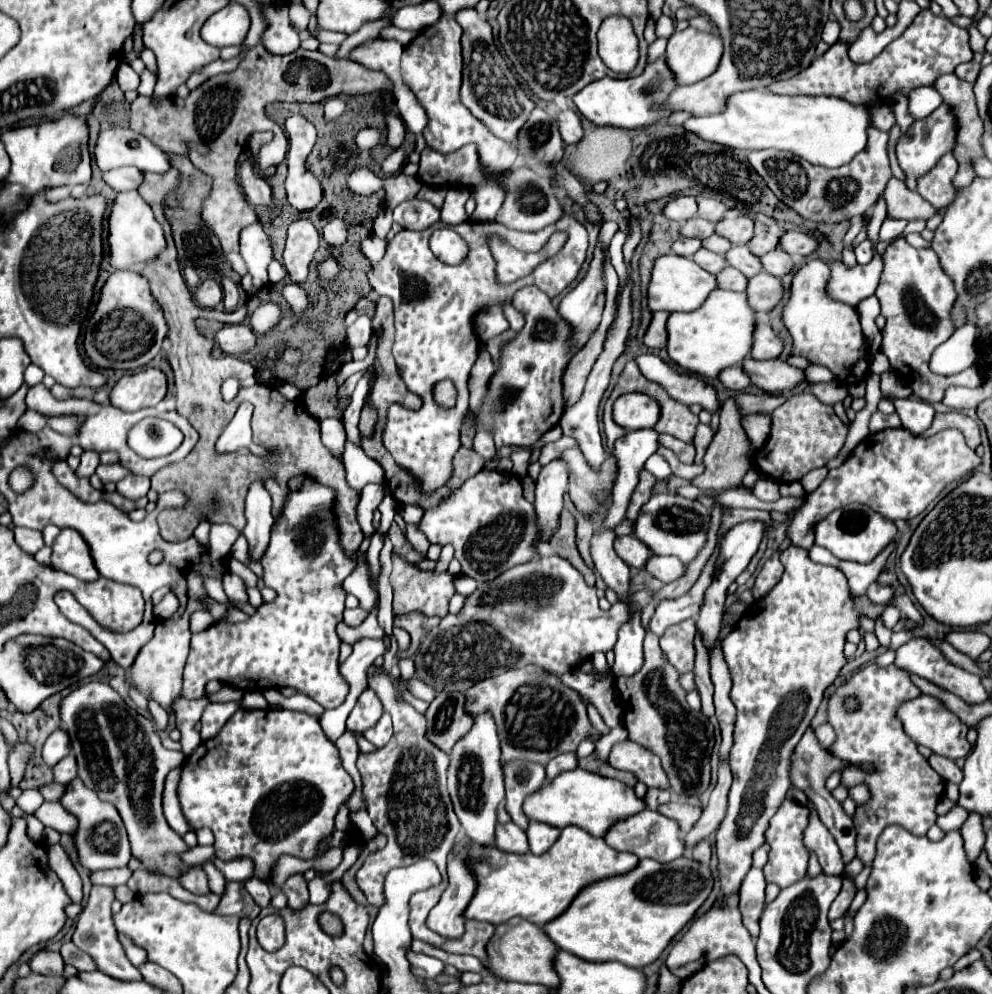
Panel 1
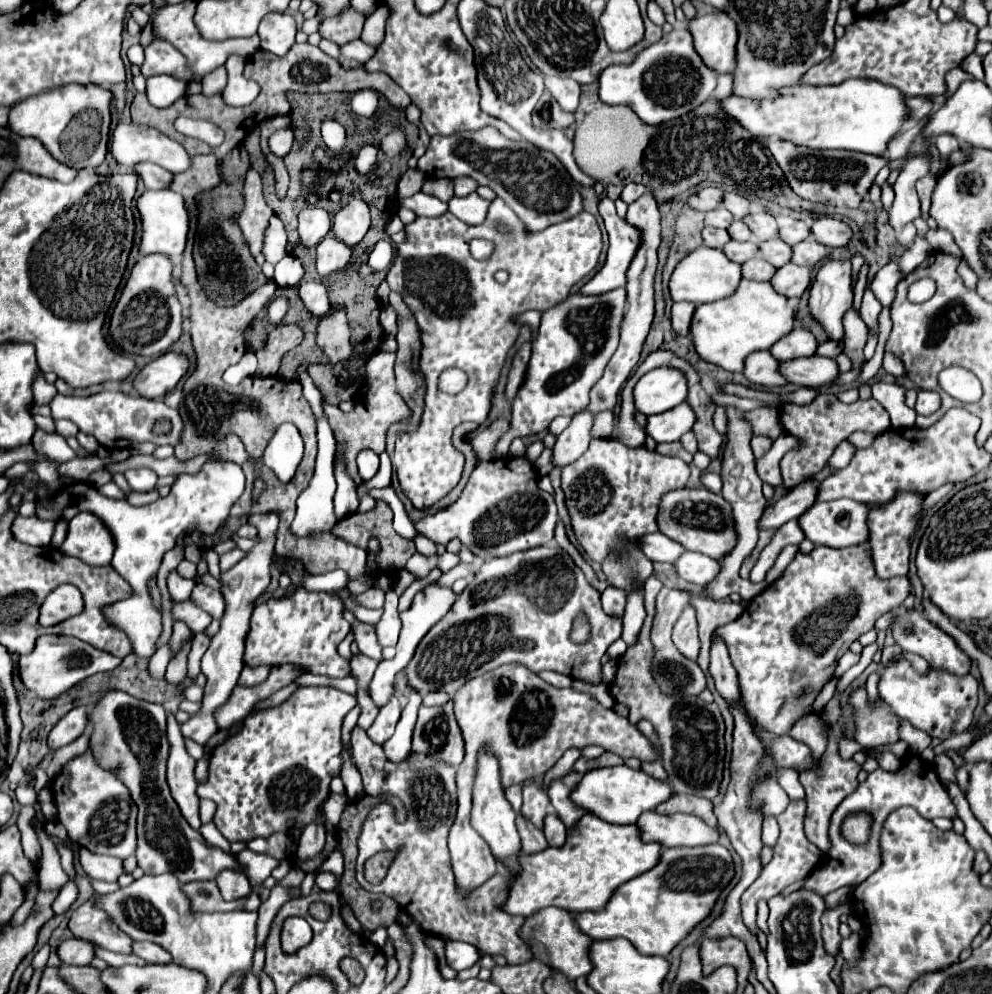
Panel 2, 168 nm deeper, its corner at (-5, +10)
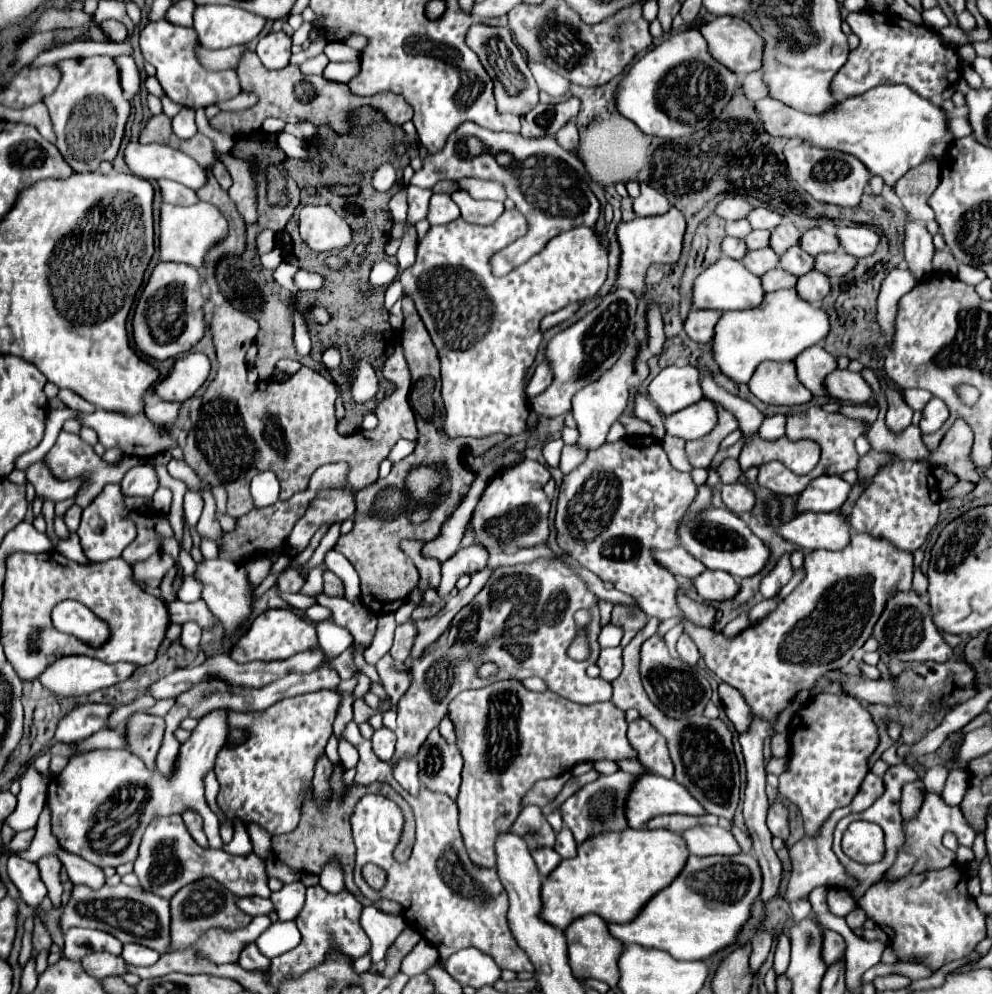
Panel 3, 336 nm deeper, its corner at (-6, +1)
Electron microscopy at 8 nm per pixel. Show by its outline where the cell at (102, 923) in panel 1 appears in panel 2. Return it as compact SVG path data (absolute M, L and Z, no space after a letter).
M86 902L72 912L68 928L76 938L94 942L110 952L132 954L132 938L122 934L122 930L118 930L118 926L110 922L108 914L94 910L92 902Z

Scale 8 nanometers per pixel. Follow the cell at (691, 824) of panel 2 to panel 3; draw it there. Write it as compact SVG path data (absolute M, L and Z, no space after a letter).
M697 825L681 833L685 845L691 855L735 855L739 853L739 845L731 831L715 825Z

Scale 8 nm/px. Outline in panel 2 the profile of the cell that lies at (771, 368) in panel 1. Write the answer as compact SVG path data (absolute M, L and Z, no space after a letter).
M800 358L796 362L782 362L782 374L786 374L788 382L796 386L808 386L808 388L820 388L826 384L832 384L840 370L834 358Z

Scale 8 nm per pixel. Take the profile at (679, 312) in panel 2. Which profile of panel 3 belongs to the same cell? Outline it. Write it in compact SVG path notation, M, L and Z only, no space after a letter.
M693 309L685 321L687 335L697 343L709 343L713 337L713 327L719 319L719 311L697 311Z

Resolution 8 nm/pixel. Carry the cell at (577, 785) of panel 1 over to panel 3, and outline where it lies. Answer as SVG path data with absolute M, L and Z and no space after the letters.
M641 775L631 783L631 791L627 793L627 825L631 829L641 829L649 819L657 815L671 815L671 813L685 813L685 815L703 815L703 807L691 797L691 793L681 787L673 779L665 779L659 775Z

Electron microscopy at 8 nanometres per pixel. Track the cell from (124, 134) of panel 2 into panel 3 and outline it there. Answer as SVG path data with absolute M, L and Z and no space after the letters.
M131 141L125 147L123 159L133 175L147 181L171 179L191 189L199 189L207 183L205 169L197 161L193 161L183 151L163 143L143 145L139 141Z

